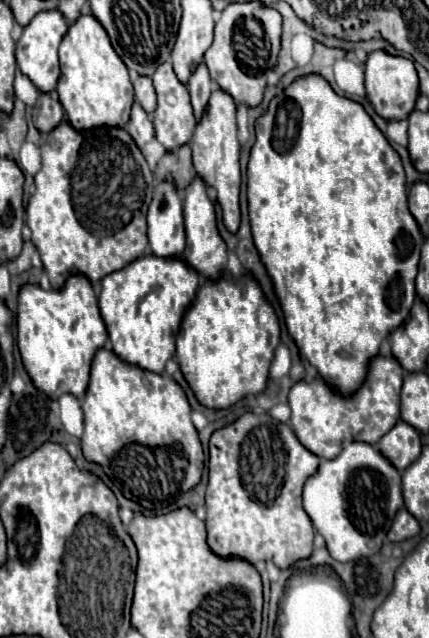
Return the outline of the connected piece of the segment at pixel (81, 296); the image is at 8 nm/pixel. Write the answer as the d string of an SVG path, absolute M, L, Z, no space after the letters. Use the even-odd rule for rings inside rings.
M71 276L61 290L43 290L27 284L19 292L17 346L31 382L51 400L63 394L85 396L91 362L105 344L107 330L99 314L95 290L85 276Z

